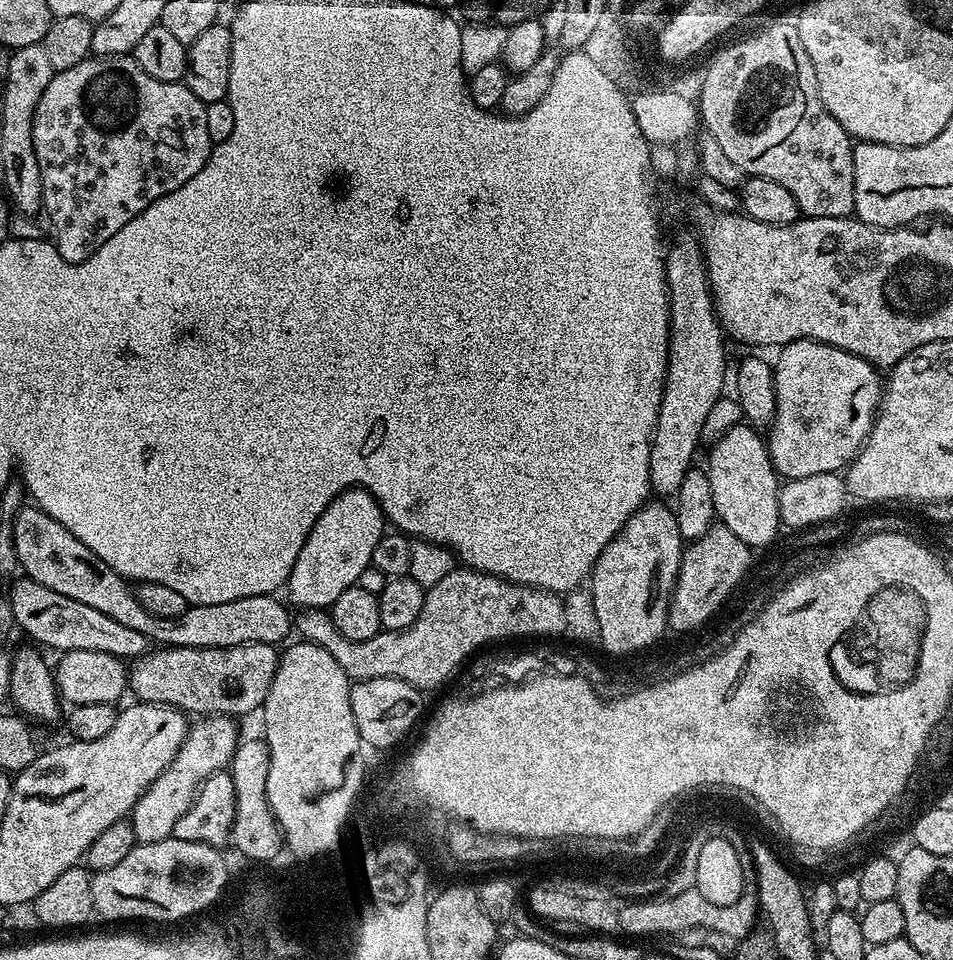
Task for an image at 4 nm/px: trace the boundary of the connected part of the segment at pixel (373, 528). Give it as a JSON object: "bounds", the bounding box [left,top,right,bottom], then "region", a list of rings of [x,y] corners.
{"bounds":[286,486,386,610],"region":[[[355,486],[338,494],[314,522],[298,558],[288,575],[286,593],[301,610],[324,610],[336,601],[338,594],[359,585],[362,570],[372,563],[374,546],[386,531],[384,511],[365,488]]]}

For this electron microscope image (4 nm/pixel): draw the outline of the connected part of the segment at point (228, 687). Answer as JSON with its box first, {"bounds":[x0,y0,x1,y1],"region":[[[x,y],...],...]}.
{"bounds":[128,642,280,718],"region":[[[254,642],[229,648],[165,648],[157,647],[131,661],[128,668],[128,688],[142,704],[168,704],[185,714],[215,714],[241,718],[247,712],[263,709],[264,699],[274,680],[280,656],[270,644]]]}

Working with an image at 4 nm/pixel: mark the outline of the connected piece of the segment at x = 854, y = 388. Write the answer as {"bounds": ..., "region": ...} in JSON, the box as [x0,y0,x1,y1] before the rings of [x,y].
{"bounds":[766,340,882,480],"region":[[[795,340],[783,345],[779,352],[780,357],[774,360],[776,412],[766,432],[766,447],[772,465],[784,480],[847,469],[872,433],[872,423],[882,399],[881,373],[870,362],[817,340]]]}

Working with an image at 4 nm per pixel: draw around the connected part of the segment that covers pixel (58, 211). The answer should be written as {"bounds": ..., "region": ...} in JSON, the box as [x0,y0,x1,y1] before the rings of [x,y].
{"bounds":[33,54,214,264],"region":[[[128,54],[89,58],[78,62],[78,66],[70,66],[70,70],[55,73],[50,86],[42,90],[42,98],[38,98],[33,122],[34,154],[38,158],[38,170],[42,174],[42,198],[44,199],[42,212],[43,215],[48,215],[48,224],[52,227],[51,243],[55,244],[58,254],[62,254],[62,258],[71,264],[77,264],[93,256],[103,244],[110,242],[110,238],[114,238],[114,234],[118,234],[118,230],[122,230],[122,226],[126,226],[126,222],[130,222],[130,218],[138,218],[138,214],[142,214],[146,206],[178,190],[178,186],[190,182],[190,178],[194,178],[194,174],[202,170],[214,147],[210,134],[206,134],[206,105],[188,89],[187,84],[158,82],[158,78],[150,78],[150,74],[146,74],[146,70],[139,68]]]}

